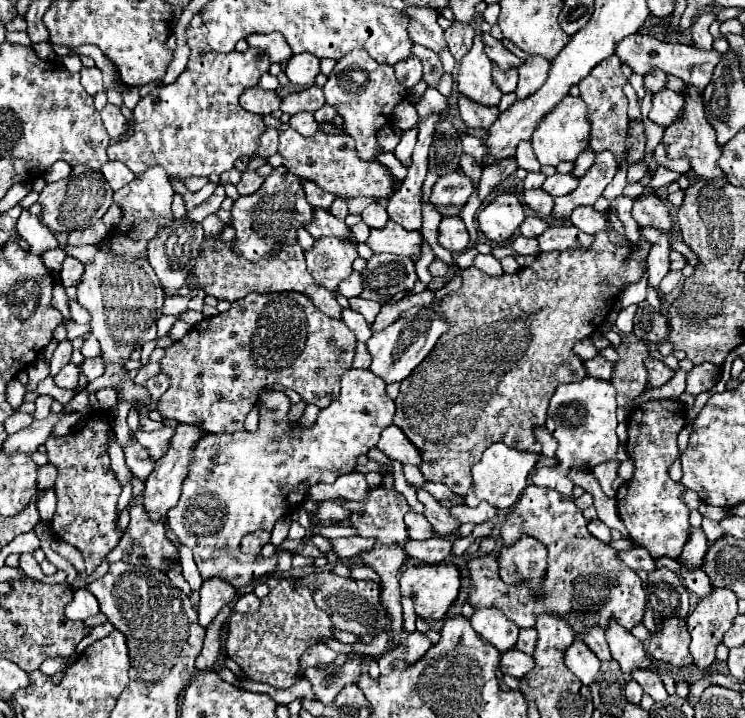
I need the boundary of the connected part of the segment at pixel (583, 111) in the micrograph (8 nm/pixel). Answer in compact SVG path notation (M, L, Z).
M567 95L555 111L549 111L545 119L537 125L537 131L533 131L533 149L541 165L553 165L557 167L559 161L575 161L581 151L589 147L589 113L585 107L585 101L581 97Z

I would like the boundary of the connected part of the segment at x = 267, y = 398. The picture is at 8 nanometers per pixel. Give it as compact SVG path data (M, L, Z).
M349 369L341 379L341 395L329 407L321 409L317 421L311 429L297 433L295 425L289 425L289 399L285 393L267 393L261 391L263 407L261 407L261 421L259 431L239 431L239 433L219 433L219 435L205 435L201 443L193 449L193 463L189 463L189 475L183 483L181 499L177 507L169 511L169 527L179 539L181 545L193 551L195 563L203 579L225 579L233 587L245 587L253 579L263 577L265 573L273 573L277 561L251 557L241 553L241 539L247 533L257 530L271 532L276 521L286 514L285 506L278 503L291 503L299 507L301 499L305 497L307 489L315 483L333 483L337 477L351 473L357 467L357 457L367 455L375 445L385 427L393 423L395 403L387 395L387 383L377 379L369 369Z

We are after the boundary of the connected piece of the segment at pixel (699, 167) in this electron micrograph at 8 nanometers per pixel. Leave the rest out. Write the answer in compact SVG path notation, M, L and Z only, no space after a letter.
M687 87L685 95L685 109L683 109L683 117L679 121L675 121L673 125L669 125L665 129L663 135L663 143L667 147L667 155L671 159L677 157L687 157L691 161L691 169L703 177L703 179L725 179L725 175L721 173L721 167L717 167L717 159L721 157L721 147L715 141L715 131L713 127L707 123L705 113L703 113L703 103L701 103L701 95L693 89Z

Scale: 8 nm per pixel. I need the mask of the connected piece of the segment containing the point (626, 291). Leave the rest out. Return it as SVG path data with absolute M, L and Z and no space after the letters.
M645 273L643 279L640 279L637 283L630 283L629 285L623 286L619 296L622 307L625 308L632 304L639 304L641 301L645 300L647 285L648 279L647 273Z

